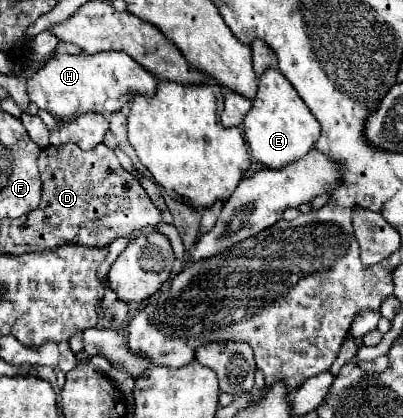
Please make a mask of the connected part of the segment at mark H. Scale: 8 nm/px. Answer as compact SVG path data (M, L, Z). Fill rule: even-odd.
M101 51L95 55L67 55L57 53L43 69L39 69L27 81L27 93L31 103L49 111L57 119L73 119L87 111L115 113L121 111L135 95L153 97L157 91L157 77L133 61L127 53Z

